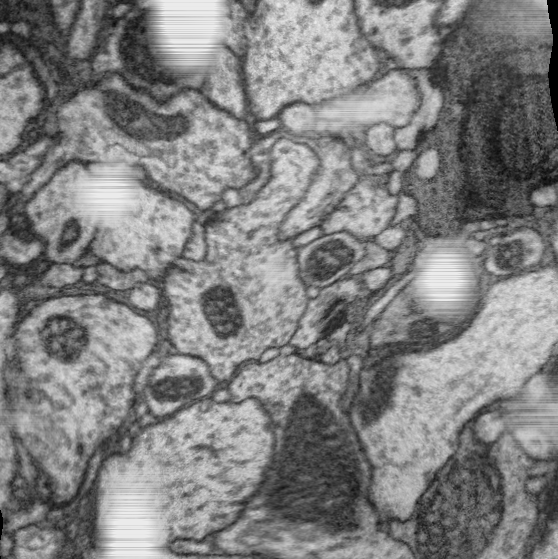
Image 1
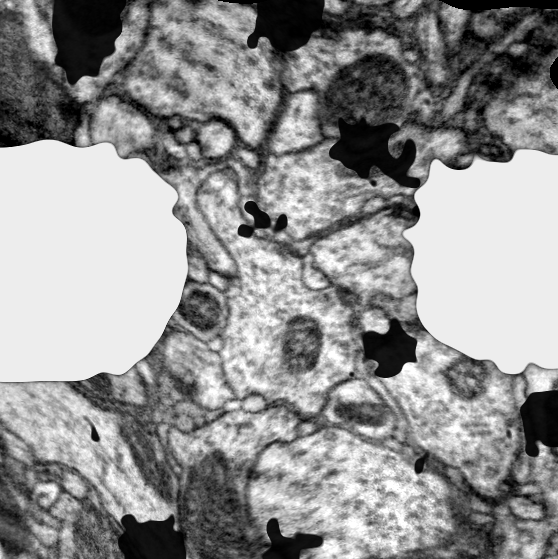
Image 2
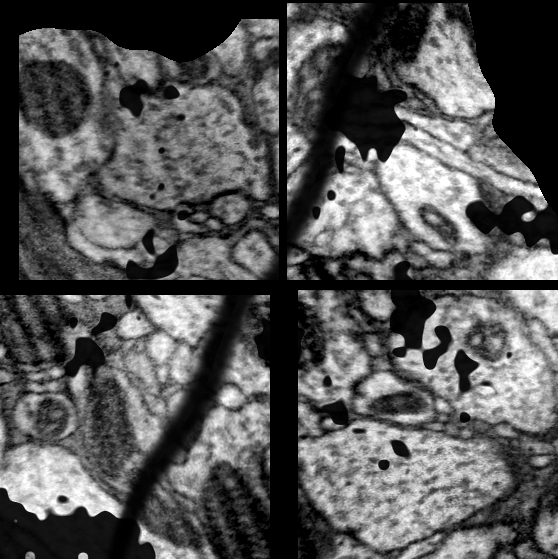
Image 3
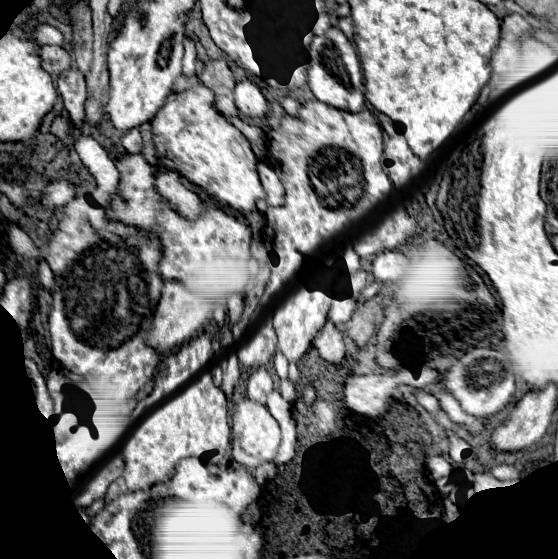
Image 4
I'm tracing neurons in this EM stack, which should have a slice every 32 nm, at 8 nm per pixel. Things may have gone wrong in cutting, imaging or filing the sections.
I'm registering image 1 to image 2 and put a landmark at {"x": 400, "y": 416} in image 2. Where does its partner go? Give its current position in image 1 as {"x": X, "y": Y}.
{"x": 135, "y": 392}

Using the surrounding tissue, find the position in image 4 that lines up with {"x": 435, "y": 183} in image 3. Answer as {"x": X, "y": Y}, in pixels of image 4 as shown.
{"x": 130, "y": 77}

